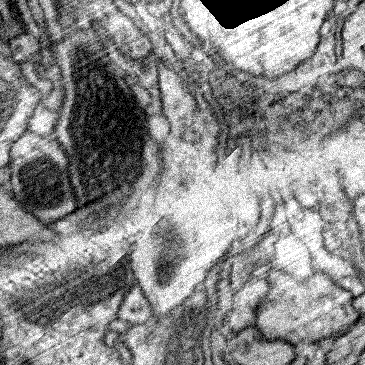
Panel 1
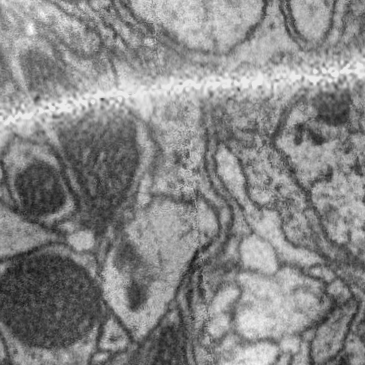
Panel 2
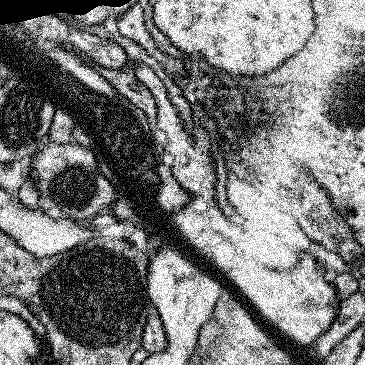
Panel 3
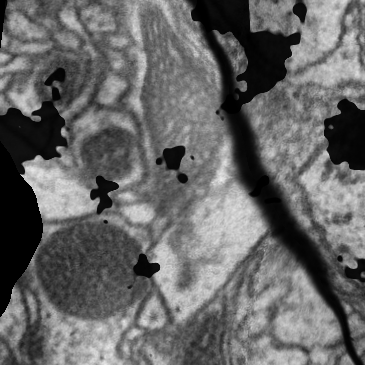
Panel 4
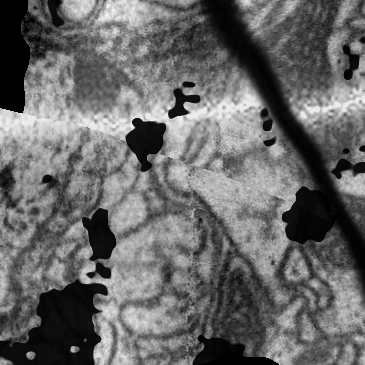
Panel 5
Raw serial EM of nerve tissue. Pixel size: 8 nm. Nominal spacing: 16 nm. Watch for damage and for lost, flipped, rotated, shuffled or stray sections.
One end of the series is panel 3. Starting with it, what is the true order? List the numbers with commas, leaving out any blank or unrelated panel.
3, 5, 4, 2, 1

